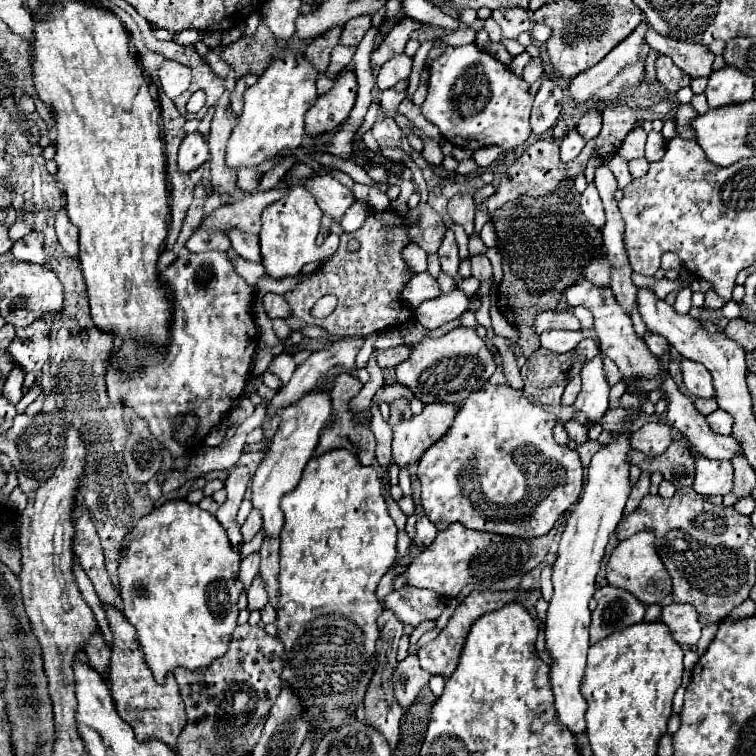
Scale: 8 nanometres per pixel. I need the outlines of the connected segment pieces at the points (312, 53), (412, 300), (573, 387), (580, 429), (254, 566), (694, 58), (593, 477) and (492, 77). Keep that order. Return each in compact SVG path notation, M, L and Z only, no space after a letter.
M343 26L331 28L329 32L325 32L325 36L319 36L317 40L313 40L313 42L305 48L305 52L303 52L305 56L303 56L303 58L305 58L307 62L311 62L317 72L327 72L331 52L333 52L333 48L337 46L339 36L341 36L341 28L343 28Z
M415 274L403 288L401 292L401 300L407 308L417 308L421 302L429 300L429 298L437 298L441 292L439 292L439 286L437 282L429 276L429 274Z
M573 378L569 384L567 384L567 388L565 388L565 392L563 392L563 404L565 406L571 406L573 402L575 402L575 398L577 398L577 394L579 394L579 390L581 390L581 378Z
M569 420L569 422L565 422L563 426L565 426L565 432L567 432L569 440L573 440L573 442L577 442L577 444L583 444L583 442L589 440L589 438L587 438L587 430L585 430L585 426L581 426L579 422Z
M251 554L247 556L241 566L239 566L239 582L243 584L243 590L247 590L253 582L253 578L257 576L257 570L259 570L259 554Z
M649 28L649 32L647 32L647 44L653 50L669 56L691 78L709 76L709 72L711 72L711 64L713 64L715 56L709 52L707 46L677 42L673 38L653 32L653 28Z
M629 430L613 432L613 438L603 446L589 464L587 482L583 486L581 498L575 504L569 522L565 526L559 556L553 564L553 598L549 602L545 620L545 650L551 656L549 682L555 698L557 722L565 726L575 736L585 730L587 700L581 694L581 684L587 668L587 648L589 648L589 626L591 610L589 600L595 592L595 576L599 572L605 546L609 536L615 532L625 502L629 498L629 462L625 454L629 452Z
M477 44L467 46L447 46L445 52L429 66L429 84L427 84L427 100L421 106L421 114L439 128L441 136L449 140L453 146L467 148L471 152L485 146L501 146L505 150L513 150L523 144L529 134L529 112L533 100L529 98L529 84L517 78L505 64L501 64L495 56L481 50Z

